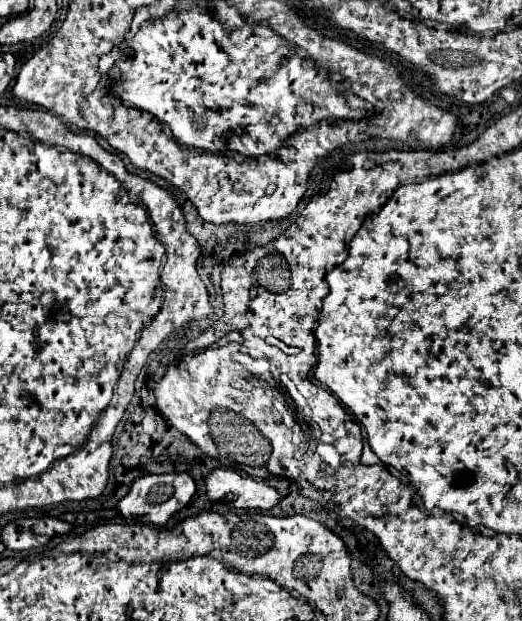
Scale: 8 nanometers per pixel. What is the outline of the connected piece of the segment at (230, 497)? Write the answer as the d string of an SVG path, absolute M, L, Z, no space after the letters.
M212 469L204 479L206 493L212 501L228 501L236 509L272 509L280 493L262 481L242 477L232 469Z

